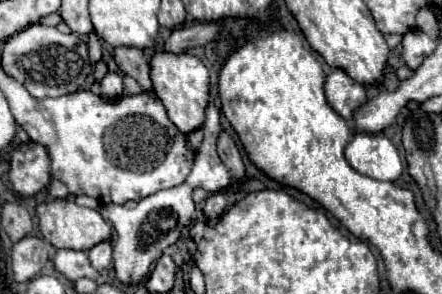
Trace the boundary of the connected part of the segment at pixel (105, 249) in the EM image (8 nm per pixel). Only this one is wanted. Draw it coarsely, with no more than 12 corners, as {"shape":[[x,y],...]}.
{"shape":[[109,241],[89,249],[91,265],[97,271],[111,265]]}

